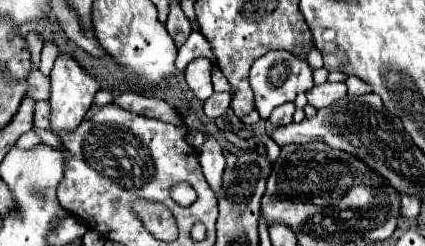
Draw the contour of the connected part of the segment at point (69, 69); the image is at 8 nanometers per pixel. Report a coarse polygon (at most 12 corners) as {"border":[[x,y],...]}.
{"border":[[70,56],[50,72],[50,130],[84,120],[100,84]]}

